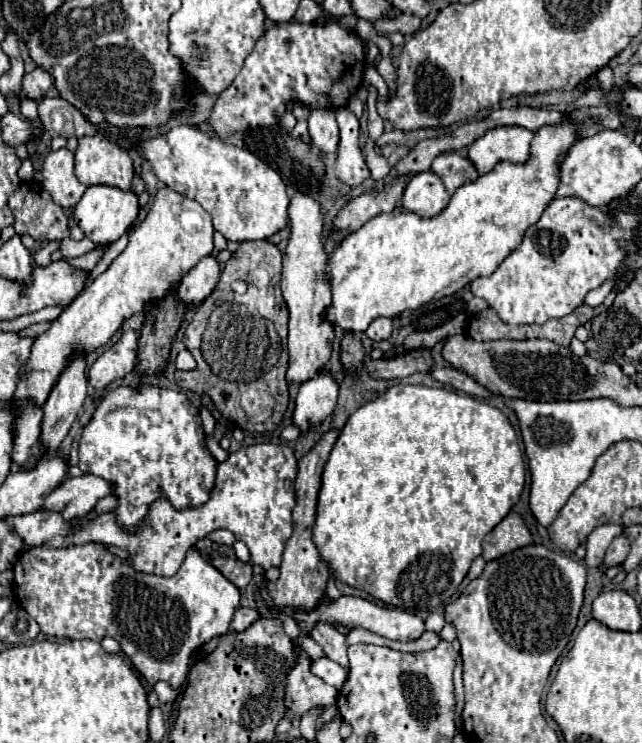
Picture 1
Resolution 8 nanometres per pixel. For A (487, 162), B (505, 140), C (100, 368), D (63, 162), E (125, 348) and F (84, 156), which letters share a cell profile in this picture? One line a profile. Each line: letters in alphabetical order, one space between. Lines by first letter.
A B
C E
D
F

